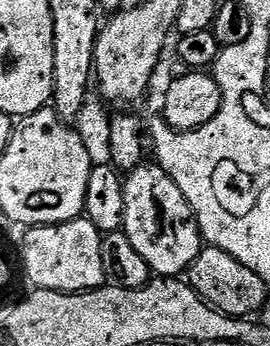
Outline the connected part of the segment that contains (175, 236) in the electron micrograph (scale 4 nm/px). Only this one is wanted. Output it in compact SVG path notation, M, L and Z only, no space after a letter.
M142 162L124 177L125 182L125 227L131 246L143 254L150 273L161 278L177 278L188 273L203 247L197 219L193 217L183 190L161 169L156 162Z

